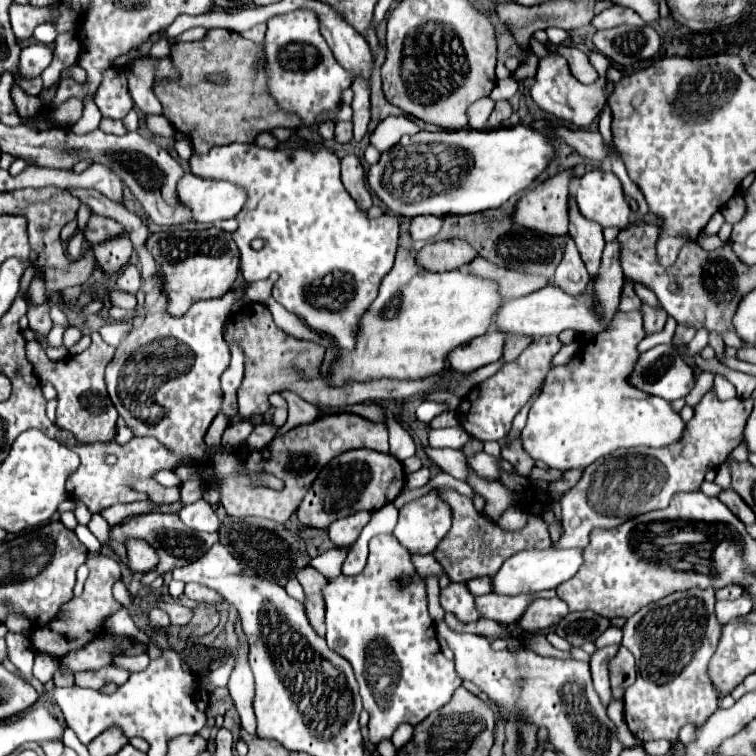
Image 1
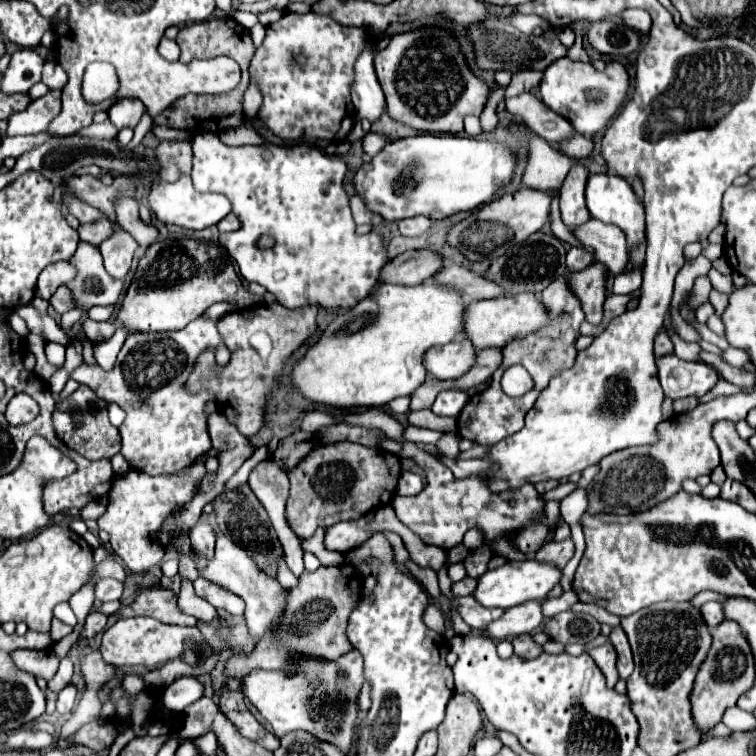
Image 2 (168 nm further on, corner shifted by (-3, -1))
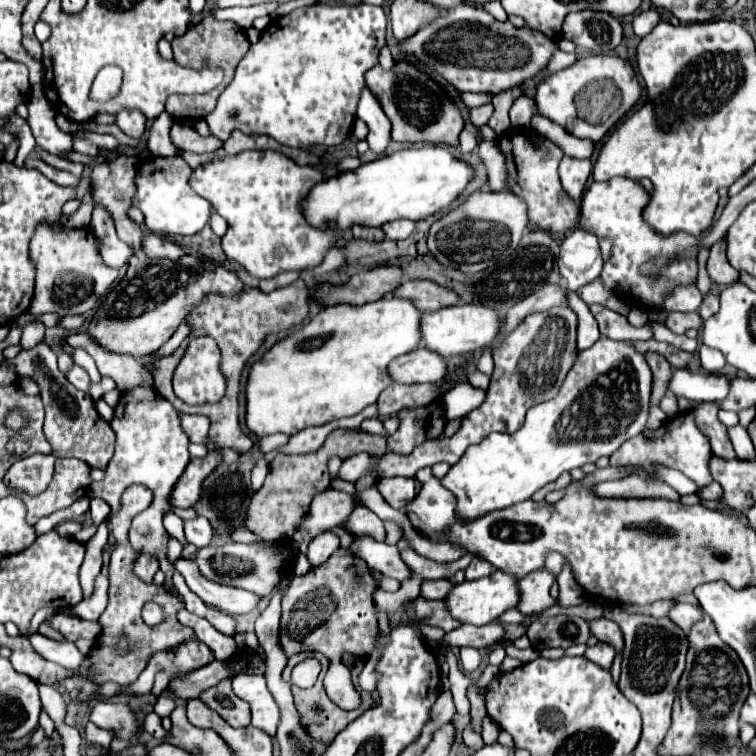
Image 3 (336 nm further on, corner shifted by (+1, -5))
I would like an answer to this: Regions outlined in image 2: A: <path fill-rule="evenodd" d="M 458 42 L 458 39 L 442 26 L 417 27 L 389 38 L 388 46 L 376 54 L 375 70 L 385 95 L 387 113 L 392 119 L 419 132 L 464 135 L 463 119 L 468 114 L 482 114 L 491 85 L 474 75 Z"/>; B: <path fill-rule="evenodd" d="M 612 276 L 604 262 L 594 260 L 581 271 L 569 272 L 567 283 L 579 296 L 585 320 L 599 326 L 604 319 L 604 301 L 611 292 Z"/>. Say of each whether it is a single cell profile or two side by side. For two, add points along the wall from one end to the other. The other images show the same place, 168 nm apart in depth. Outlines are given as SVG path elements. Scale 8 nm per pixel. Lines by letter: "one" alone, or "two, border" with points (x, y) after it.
A: one
B: one

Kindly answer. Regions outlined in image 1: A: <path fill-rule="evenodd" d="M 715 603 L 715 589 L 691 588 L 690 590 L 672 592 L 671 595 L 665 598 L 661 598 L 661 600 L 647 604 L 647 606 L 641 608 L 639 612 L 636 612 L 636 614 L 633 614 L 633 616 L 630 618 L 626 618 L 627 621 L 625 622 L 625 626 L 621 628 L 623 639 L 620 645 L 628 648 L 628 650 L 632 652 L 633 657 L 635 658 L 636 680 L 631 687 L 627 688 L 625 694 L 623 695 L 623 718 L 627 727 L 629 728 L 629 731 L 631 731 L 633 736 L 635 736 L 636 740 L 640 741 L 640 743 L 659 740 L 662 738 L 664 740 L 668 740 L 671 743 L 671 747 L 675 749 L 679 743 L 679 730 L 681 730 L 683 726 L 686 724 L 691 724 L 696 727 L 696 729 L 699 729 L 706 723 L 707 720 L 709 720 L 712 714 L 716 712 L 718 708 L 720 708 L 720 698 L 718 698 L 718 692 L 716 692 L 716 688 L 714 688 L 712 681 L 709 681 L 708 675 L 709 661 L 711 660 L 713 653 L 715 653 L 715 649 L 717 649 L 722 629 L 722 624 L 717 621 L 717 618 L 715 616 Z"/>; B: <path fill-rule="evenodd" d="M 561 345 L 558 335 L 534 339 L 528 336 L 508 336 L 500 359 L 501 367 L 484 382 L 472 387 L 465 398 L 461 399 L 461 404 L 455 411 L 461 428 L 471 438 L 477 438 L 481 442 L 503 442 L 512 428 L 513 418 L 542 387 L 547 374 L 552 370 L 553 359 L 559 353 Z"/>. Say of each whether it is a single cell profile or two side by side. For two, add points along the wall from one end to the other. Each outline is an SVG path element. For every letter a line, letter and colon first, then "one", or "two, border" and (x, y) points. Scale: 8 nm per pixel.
A: one
B: two, border (532, 339), (514, 359), (502, 363)

